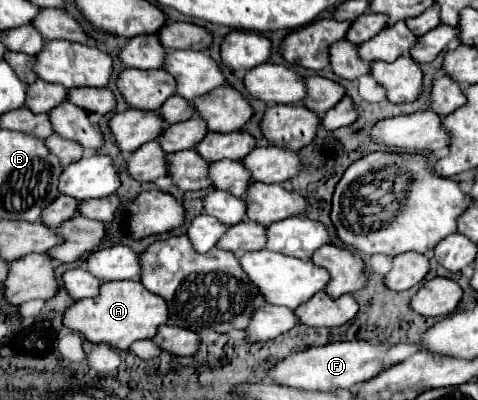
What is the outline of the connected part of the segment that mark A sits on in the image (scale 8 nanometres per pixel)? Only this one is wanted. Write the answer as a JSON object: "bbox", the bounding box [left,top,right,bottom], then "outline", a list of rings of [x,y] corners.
{"bbox":[64,281,168,351],"outline":[[[108,281],[100,287],[100,295],[76,301],[64,313],[64,325],[82,333],[92,343],[106,343],[114,349],[128,351],[138,339],[152,339],[158,327],[168,323],[166,301],[150,293],[140,281]]]}

